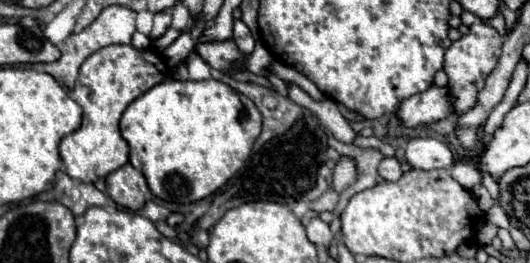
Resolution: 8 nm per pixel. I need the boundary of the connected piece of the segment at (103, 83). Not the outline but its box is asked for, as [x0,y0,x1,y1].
[60,46,168,184]

